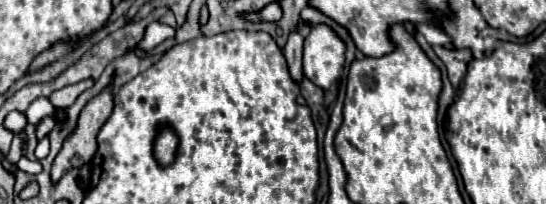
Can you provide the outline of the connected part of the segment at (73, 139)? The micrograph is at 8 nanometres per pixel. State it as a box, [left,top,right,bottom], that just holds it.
[52,86,112,180]

